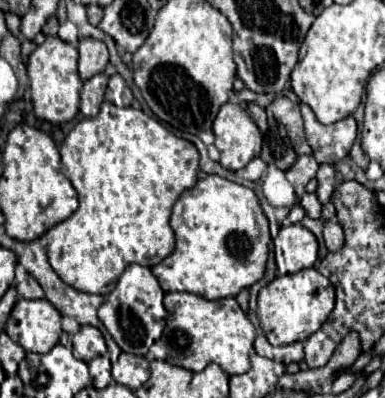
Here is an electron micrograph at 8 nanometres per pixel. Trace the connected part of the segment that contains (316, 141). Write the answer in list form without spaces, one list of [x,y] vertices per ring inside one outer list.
[[[301,105],[301,113],[305,121],[307,141],[313,147],[313,155],[319,163],[335,165],[351,151],[353,141],[357,137],[357,125],[351,115],[337,123],[323,125],[315,119],[315,113],[311,111],[311,107]]]

